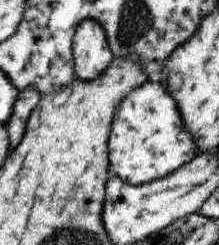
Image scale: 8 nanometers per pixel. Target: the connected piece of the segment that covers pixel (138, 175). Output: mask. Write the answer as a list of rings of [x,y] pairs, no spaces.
[[[160,78],[149,79],[142,86],[130,90],[116,110],[108,142],[109,162],[116,176],[122,178],[124,182],[132,186],[142,185],[173,174],[178,168],[202,154],[197,144],[194,135],[190,135],[186,129],[184,119],[178,111],[178,103],[174,101],[166,83]]]

